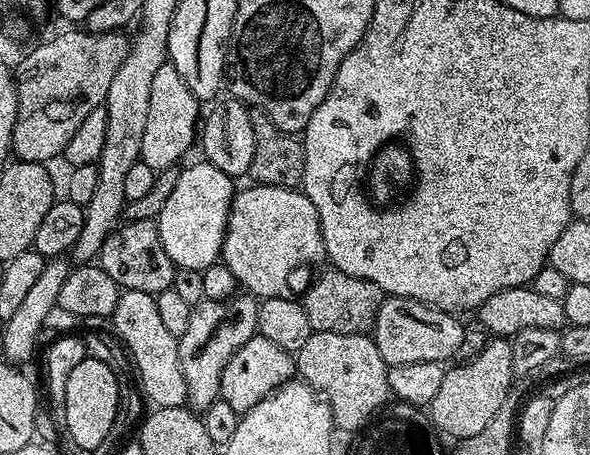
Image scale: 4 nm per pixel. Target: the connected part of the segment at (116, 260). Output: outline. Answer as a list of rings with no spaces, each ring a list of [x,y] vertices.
[[[154,219],[126,221],[118,225],[113,233],[103,240],[103,248],[99,255],[99,264],[111,280],[122,290],[147,292],[156,296],[159,292],[170,289],[173,285],[175,269],[171,256],[163,248],[163,240],[159,236],[159,228]]]

